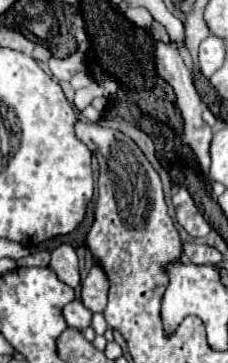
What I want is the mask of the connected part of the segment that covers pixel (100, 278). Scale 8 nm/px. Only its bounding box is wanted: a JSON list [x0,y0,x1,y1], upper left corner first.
[81,266,109,312]

